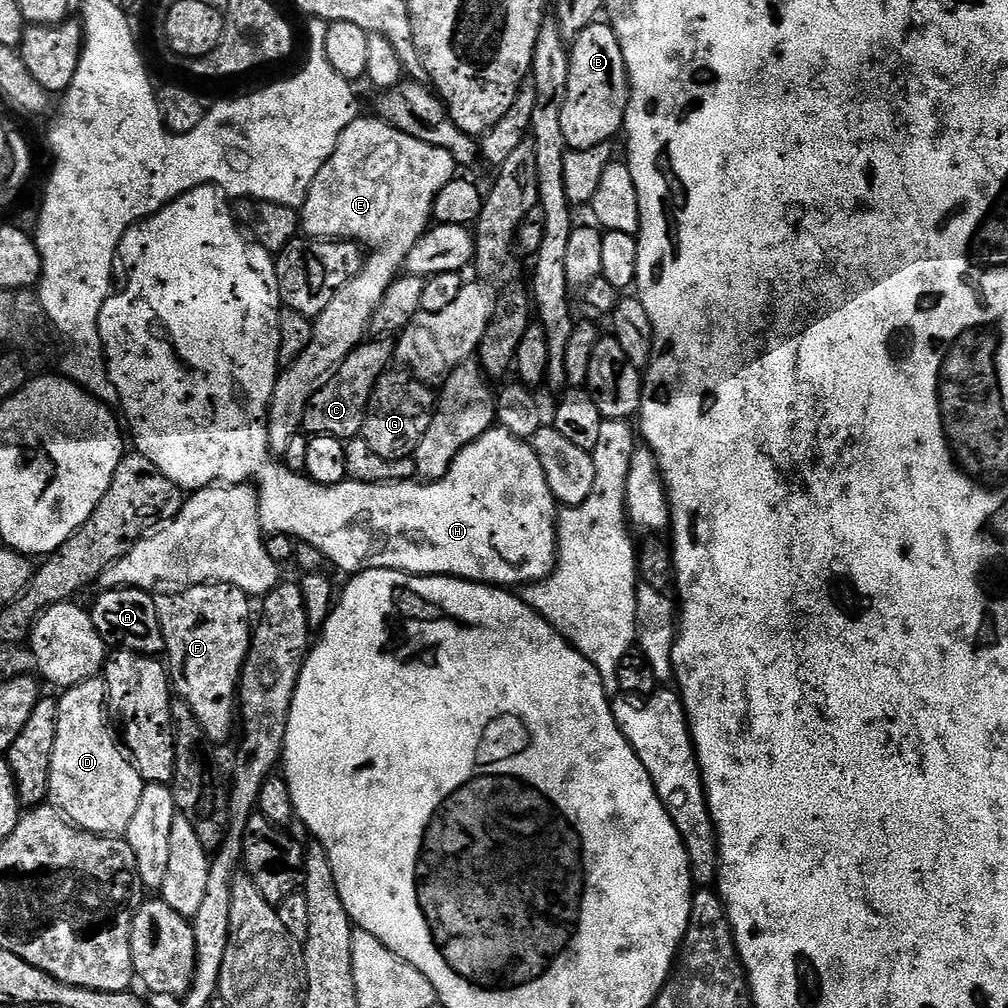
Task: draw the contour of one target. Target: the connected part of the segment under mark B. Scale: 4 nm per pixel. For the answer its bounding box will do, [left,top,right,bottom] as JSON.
[562,22,628,150]

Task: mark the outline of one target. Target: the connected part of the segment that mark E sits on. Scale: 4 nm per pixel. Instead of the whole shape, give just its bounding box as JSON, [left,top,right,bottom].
[268,115,458,454]

